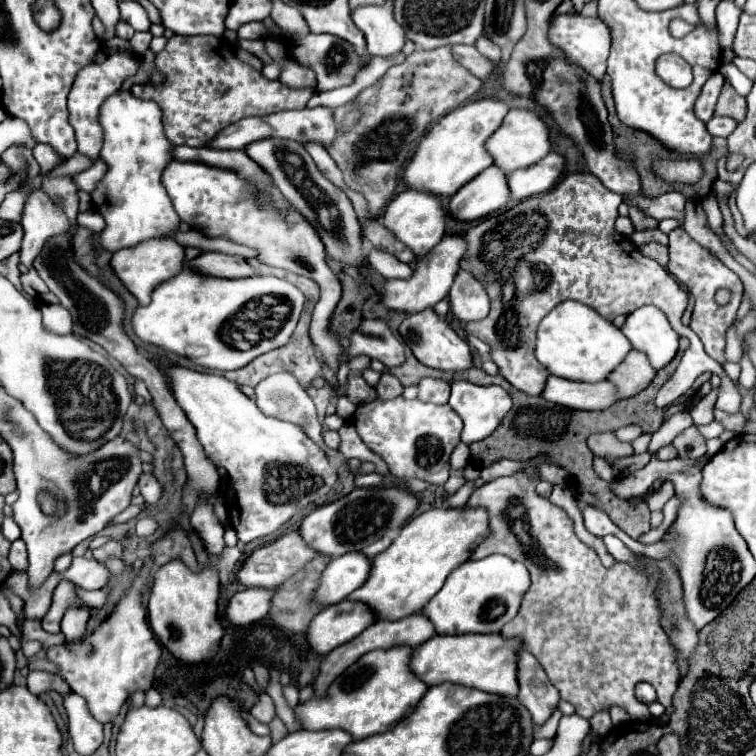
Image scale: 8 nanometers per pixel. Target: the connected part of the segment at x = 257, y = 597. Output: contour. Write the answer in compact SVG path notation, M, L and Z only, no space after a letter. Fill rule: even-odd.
M250 587L244 591L238 591L226 607L226 619L230 625L248 625L268 615L270 601L274 597L276 589L262 589L262 587Z

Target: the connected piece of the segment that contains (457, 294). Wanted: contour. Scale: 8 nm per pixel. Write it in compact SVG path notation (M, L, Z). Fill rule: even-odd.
M460 271L456 275L454 285L448 293L448 301L454 317L462 323L480 321L490 311L490 299L484 285L478 279L470 277L466 271Z

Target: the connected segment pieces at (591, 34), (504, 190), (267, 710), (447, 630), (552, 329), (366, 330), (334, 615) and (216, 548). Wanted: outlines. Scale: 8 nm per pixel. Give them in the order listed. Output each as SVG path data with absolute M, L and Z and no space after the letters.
M558 15L552 19L550 25L550 43L560 47L568 61L578 63L586 73L590 73L594 79L602 81L602 75L606 73L606 59L610 51L610 31L598 17L582 17L582 15Z
M490 165L450 199L450 211L456 219L474 221L502 209L508 199L508 175Z
M262 693L258 703L256 703L256 719L262 721L262 723L270 723L274 717L276 717L274 703L272 703L272 699L266 693Z
M490 555L480 561L466 561L454 569L442 591L438 591L420 615L426 615L436 635L460 635L460 633L500 633L500 629L512 621L522 603L522 593L530 587L528 569L506 555Z
M564 301L562 305L556 305L538 327L536 359L556 377L586 383L604 381L630 351L630 341L612 321L606 321L602 315L594 313L594 309L578 301Z
M362 319L360 327L350 333L348 357L352 359L358 355L378 359L386 367L404 363L404 347L384 319Z
M344 599L324 607L308 627L308 643L316 653L330 653L338 645L358 637L376 621L374 611L366 603Z
M198 503L192 517L190 517L192 529L198 533L198 537L204 543L204 549L212 557L220 557L226 543L224 543L224 527L216 519L210 503Z

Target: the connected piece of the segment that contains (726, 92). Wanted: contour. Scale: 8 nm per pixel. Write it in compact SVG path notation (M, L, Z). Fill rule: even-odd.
M724 83L724 89L720 93L720 99L716 103L716 111L714 115L724 115L724 117L732 117L738 123L744 121L746 117L746 99L742 95L738 95L730 83Z

